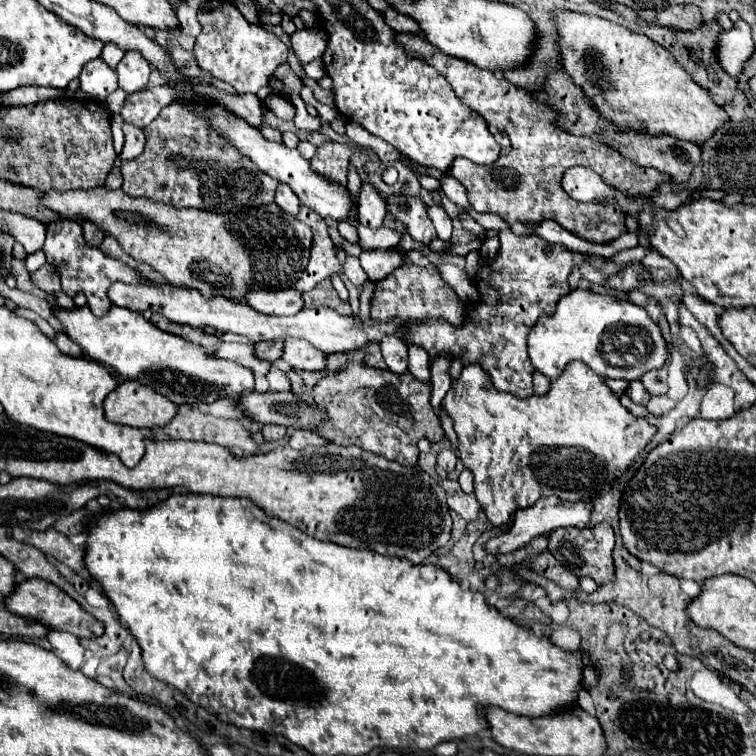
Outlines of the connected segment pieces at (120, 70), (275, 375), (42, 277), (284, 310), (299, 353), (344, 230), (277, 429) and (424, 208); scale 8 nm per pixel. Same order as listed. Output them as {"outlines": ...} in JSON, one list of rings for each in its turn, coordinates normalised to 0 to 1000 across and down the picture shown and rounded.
{"outlines":[[[[167,70],[153,89],[153,97],[156,97],[156,112],[172,126],[193,115],[198,86],[185,75],[185,70]]],[[[360,484],[353,495],[356,516],[360,519],[377,519],[385,516],[384,504],[378,493],[365,484]]],[[[58,351],[50,358],[45,358],[42,372],[66,390],[79,385],[79,366],[74,366],[74,356],[69,356],[69,351]]],[[[328,385],[325,401],[349,417],[392,417],[402,398],[394,385]]],[[[378,448],[373,475],[392,488],[423,491],[429,485],[429,467],[399,448]]],[[[450,292],[450,295],[447,295],[447,306],[450,306],[450,311],[452,311],[458,319],[463,319],[463,321],[474,321],[471,300],[466,300],[460,292]]],[[[352,562],[347,567],[347,575],[349,575],[349,583],[368,583],[378,575],[378,567],[373,562]]],[[[519,255],[508,266],[513,284],[529,292],[548,319],[569,324],[569,319],[577,316],[577,303],[566,287],[566,271],[556,261]]]]}

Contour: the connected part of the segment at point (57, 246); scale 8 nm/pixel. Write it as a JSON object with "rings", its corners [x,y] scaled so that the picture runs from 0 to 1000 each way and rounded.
{"rings":[[[77,290],[69,292],[63,298],[63,311],[61,311],[61,321],[58,321],[58,335],[63,340],[63,348],[74,348],[79,351],[79,366],[82,366],[82,385],[93,393],[98,393],[103,385],[108,385],[116,396],[116,406],[122,409],[124,417],[138,417],[146,406],[146,396],[140,390],[143,380],[151,372],[169,372],[169,374],[183,374],[190,372],[190,366],[185,366],[185,361],[180,361],[177,356],[172,356],[169,351],[146,343],[140,337],[135,337],[135,332],[130,327],[119,327],[111,321],[108,313],[108,298],[101,292],[87,292],[87,290]]]}

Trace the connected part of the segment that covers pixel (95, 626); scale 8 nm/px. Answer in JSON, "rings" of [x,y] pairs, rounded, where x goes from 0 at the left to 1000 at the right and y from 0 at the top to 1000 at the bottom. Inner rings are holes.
{"rings":[[[34,766],[29,771],[19,774],[19,782],[5,790],[5,803],[24,816],[32,816],[37,821],[50,821],[61,827],[63,832],[90,835],[101,840],[103,845],[111,843],[132,843],[135,840],[135,824],[127,821],[119,811],[114,811],[98,792],[93,792],[85,782],[79,782],[74,774],[58,769],[58,766]]]}

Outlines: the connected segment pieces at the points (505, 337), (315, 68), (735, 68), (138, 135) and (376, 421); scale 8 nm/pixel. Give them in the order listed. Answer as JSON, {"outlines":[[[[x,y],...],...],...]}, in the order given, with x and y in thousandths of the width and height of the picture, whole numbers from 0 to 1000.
{"outlines":[[[[677,306],[659,308],[661,313],[661,335],[659,340],[640,351],[630,361],[630,377],[638,390],[630,406],[622,406],[614,419],[614,430],[598,433],[590,425],[558,425],[548,427],[540,438],[540,454],[561,459],[569,472],[582,464],[593,464],[601,472],[611,472],[614,483],[635,480],[643,493],[648,493],[651,507],[661,517],[672,517],[683,525],[704,522],[704,493],[706,485],[696,467],[696,443],[701,433],[717,414],[730,414],[738,393],[754,388],[751,364],[759,351],[770,351],[775,343],[788,356],[796,356],[802,341],[783,335],[751,332],[746,324],[730,324],[720,316],[685,313]]],[[[425,77],[417,78],[402,87],[403,98],[407,103],[422,107],[431,101],[431,93]]],[[[974,28],[971,38],[952,46],[950,78],[960,97],[971,104],[979,102],[984,81],[995,73],[997,54],[992,49],[992,36],[984,28]]],[[[164,165],[164,194],[161,194],[161,202],[159,202],[159,210],[161,213],[175,213],[180,210],[188,200],[190,200],[190,173],[183,171],[183,168],[175,168],[175,165]]],[[[458,480],[455,488],[450,488],[442,496],[426,499],[418,509],[415,509],[415,533],[431,546],[431,554],[413,565],[415,573],[421,573],[423,578],[429,578],[437,586],[444,589],[474,589],[481,597],[492,597],[495,602],[505,602],[511,607],[519,607],[534,618],[545,618],[553,612],[553,591],[550,586],[561,578],[569,583],[582,583],[587,578],[587,570],[582,565],[582,557],[569,536],[569,509],[556,507],[553,501],[548,501],[542,493],[534,496],[524,496],[513,488],[497,488],[497,485],[487,485],[479,480]]]]}

